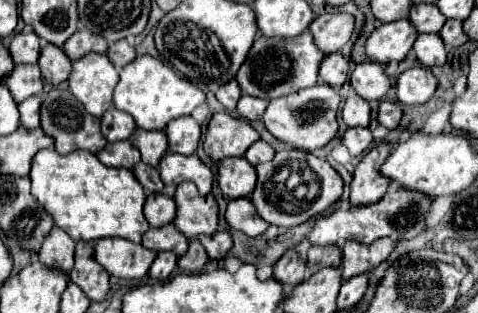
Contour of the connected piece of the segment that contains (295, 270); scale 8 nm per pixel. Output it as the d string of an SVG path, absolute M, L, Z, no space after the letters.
M295 247L287 249L283 253L283 257L273 265L273 277L279 279L285 285L295 287L297 283L301 283L305 279L307 273L307 261L299 259L299 253L295 251Z

